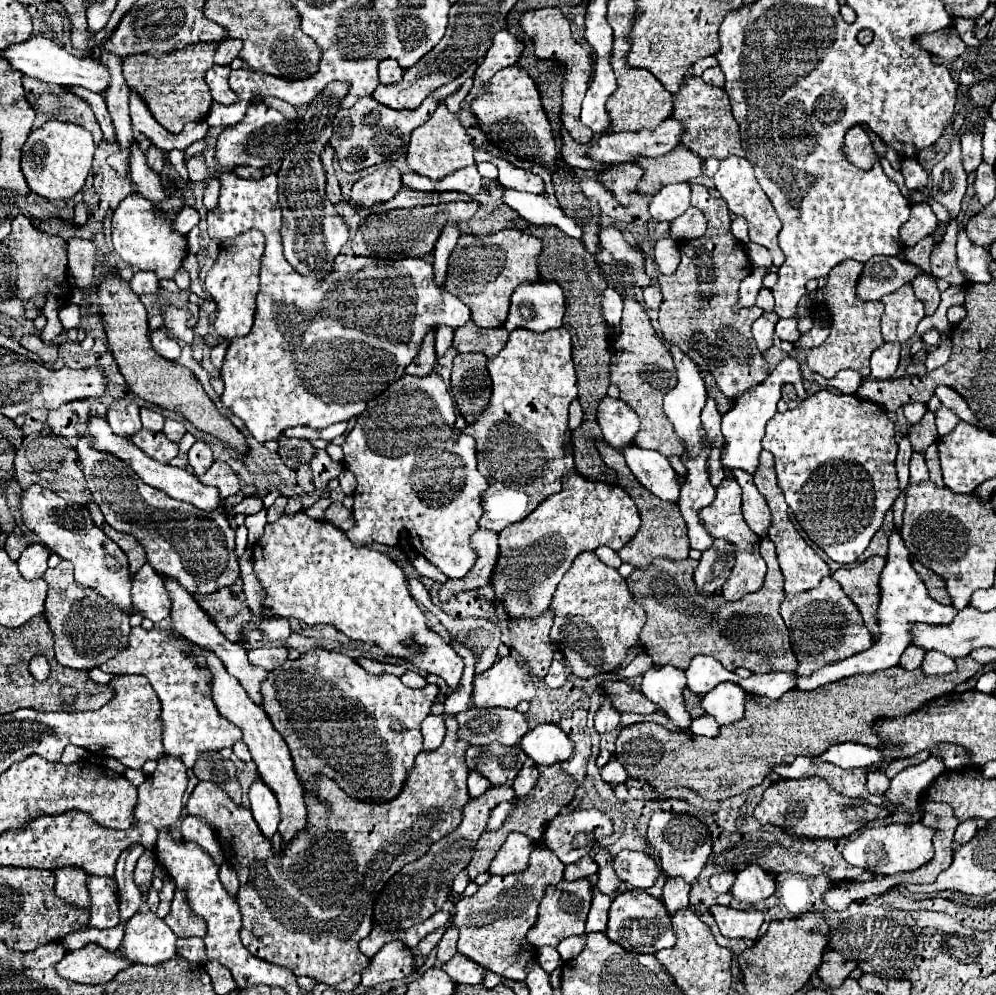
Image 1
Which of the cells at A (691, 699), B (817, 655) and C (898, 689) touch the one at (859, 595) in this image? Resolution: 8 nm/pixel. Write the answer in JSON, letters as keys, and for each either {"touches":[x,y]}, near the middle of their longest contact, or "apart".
{"A":"apart","B":{"touches":[853,603]},"C":"apart"}

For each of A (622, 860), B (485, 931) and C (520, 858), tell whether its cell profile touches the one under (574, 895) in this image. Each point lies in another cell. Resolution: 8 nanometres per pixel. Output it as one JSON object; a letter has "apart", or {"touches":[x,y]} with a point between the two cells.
{"A":"apart","B":{"touches":[536,915]},"C":"apart"}

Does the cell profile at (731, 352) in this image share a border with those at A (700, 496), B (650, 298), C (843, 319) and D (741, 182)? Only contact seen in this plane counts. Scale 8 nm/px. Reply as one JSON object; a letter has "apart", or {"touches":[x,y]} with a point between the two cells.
{"A":{"touches":[688,356]},"B":{"touches":[661,293]},"C":"apart","D":{"touches":[726,206]}}

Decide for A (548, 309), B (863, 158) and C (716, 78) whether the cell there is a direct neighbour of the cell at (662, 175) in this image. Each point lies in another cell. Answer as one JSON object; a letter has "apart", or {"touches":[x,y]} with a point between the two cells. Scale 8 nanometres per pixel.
{"A":"apart","B":"apart","C":"apart"}

